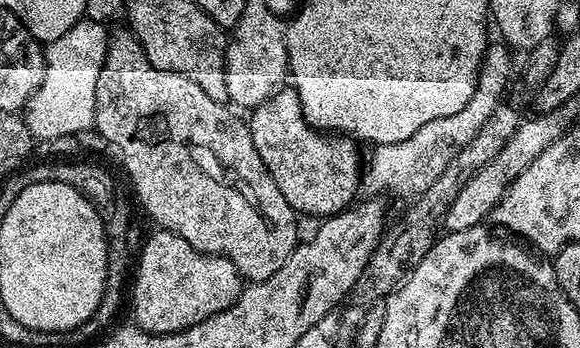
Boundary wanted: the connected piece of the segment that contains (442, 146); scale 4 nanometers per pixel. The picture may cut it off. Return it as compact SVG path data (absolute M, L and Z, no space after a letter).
M501 40L490 41L485 49L485 58L481 62L481 71L477 77L477 87L471 100L455 116L436 118L431 120L415 136L403 140L399 144L387 144L376 147L372 152L373 159L368 159L367 169L363 174L363 182L369 186L369 194L373 196L384 195L384 190L394 194L397 198L413 200L420 196L438 176L443 172L447 162L452 159L455 148L467 145L483 128L483 124L491 116L506 97L510 89L510 81L514 74L510 66L510 47Z

